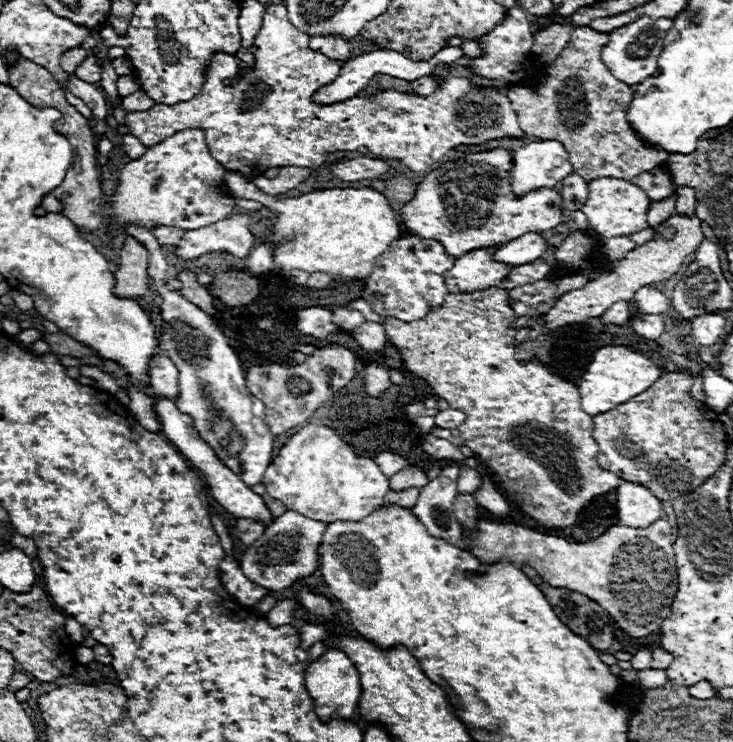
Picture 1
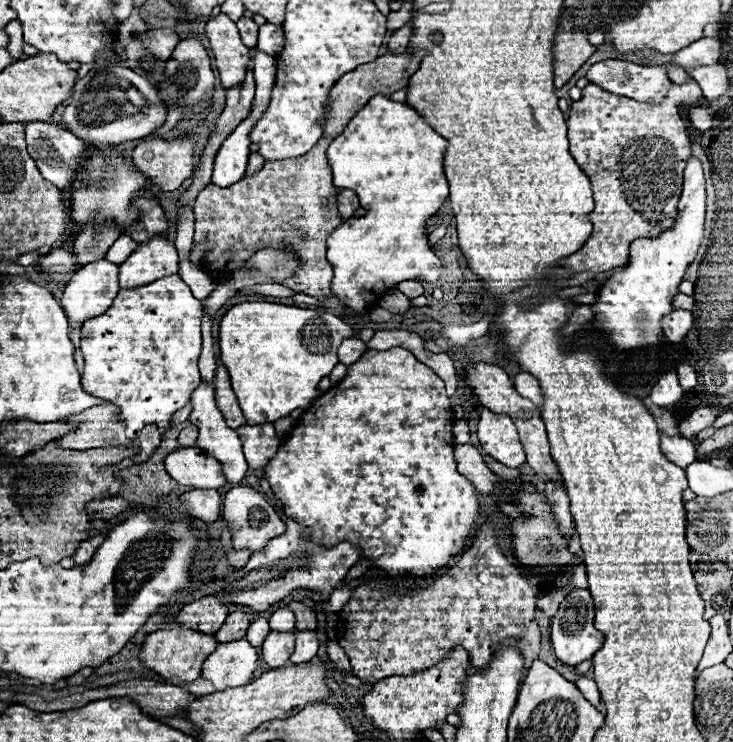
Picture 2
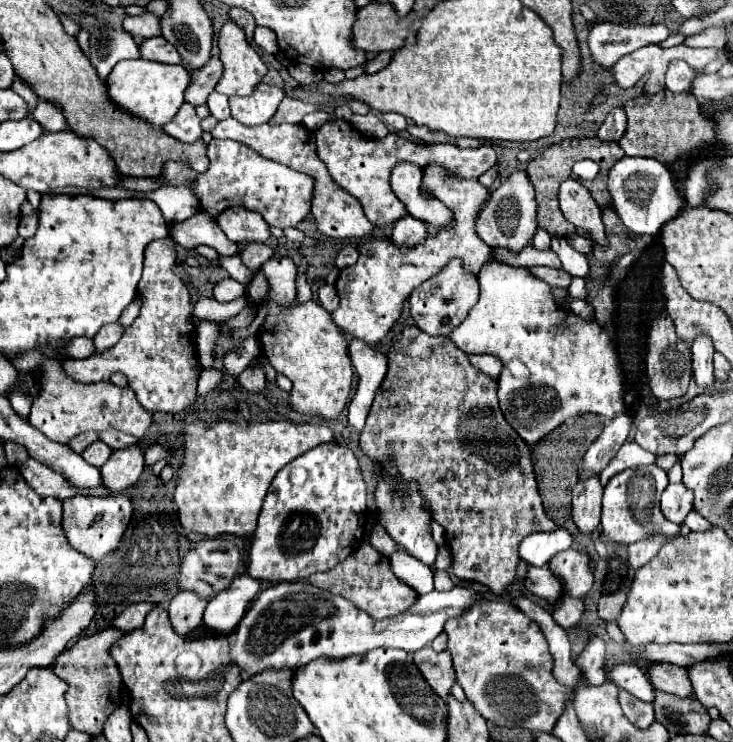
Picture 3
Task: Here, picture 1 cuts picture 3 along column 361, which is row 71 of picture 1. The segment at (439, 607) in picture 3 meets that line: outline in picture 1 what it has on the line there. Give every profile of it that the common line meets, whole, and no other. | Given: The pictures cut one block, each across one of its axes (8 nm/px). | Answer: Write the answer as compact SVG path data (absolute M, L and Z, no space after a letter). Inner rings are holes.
M642 16L626 26L620 26L618 30L614 30L610 34L608 44L602 48L602 54L600 54L602 62L606 62L608 70L614 74L614 78L618 78L620 82L626 82L628 86L644 82L658 68L658 56L664 50L664 38L672 24L674 24L672 18L654 20L650 16Z

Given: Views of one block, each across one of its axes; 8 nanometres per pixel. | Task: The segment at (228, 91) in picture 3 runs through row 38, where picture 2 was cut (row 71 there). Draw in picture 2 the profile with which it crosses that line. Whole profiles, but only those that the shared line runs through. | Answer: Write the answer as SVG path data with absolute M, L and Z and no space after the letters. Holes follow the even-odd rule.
M218 14L206 24L206 36L216 56L222 86L226 90L240 86L240 82L244 82L246 78L246 70L250 64L250 48L242 44L236 24L228 16Z

